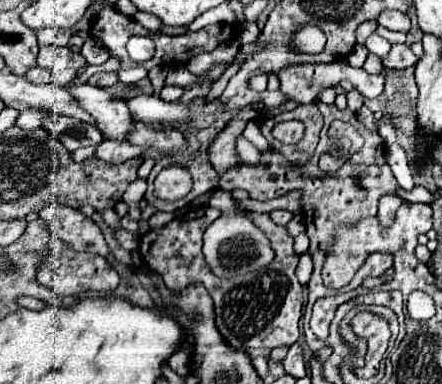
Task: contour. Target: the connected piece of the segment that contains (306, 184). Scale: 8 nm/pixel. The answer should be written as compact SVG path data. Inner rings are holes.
M318 104L318 110L322 110L322 116L324 116L322 140L320 140L320 144L318 144L312 160L308 160L308 162L304 162L304 164L292 164L292 162L288 162L288 160L286 160L280 152L276 152L276 150L264 150L258 164L238 162L236 166L232 166L232 168L226 170L224 174L218 174L212 166L208 166L208 160L188 158L188 160L182 160L182 162L180 162L180 156L176 156L176 154L166 154L166 156L162 156L162 158L154 164L154 168L152 168L150 176L148 176L148 192L146 192L146 200L148 200L152 206L156 206L156 208L162 210L162 212L176 212L178 208L188 206L188 204L190 204L196 196L200 196L200 194L206 194L206 192L212 192L212 190L218 190L218 188L220 188L220 190L230 190L230 184L232 184L232 188L242 188L242 190L246 190L252 200L260 200L260 202L272 200L272 198L278 198L278 196L284 196L284 194L288 194L288 192L292 192L292 190L300 190L300 192L302 192L300 202L302 202L302 210L304 210L306 234L308 234L308 238L310 238L308 254L312 256L312 262L314 262L312 280L310 280L310 284L308 284L303 328L306 344L308 344L310 350L314 350L314 352L326 346L324 340L318 340L318 338L314 336L314 332L310 330L309 320L314 302L316 302L318 298L322 298L322 296L332 296L340 294L340 292L345 293L354 290L354 288L362 286L362 282L364 282L368 276L370 276L370 278L378 278L378 276L382 276L382 274L392 266L392 254L390 254L390 252L374 252L374 254L370 254L370 256L366 258L366 262L362 264L362 268L356 272L354 280L348 285L339 290L328 290L328 288L324 288L324 286L322 286L322 278L320 278L320 270L322 270L326 246L332 242L332 234L334 234L336 226L338 226L338 224L354 224L354 222L358 222L358 220L362 220L362 218L366 218L366 216L376 216L376 214L378 214L378 200L380 200L382 196L386 196L386 194L398 196L398 188L400 188L398 182L396 182L396 178L394 178L394 174L392 174L392 170L390 170L390 166L388 166L388 162L386 162L386 144L384 144L384 140L382 140L378 134L370 132L364 124L360 124L358 118L356 118L356 114L350 112L348 108L346 108L346 110L338 110L334 104L330 104L330 106L328 106L328 104ZM336 118L338 118L338 120L344 120L344 122L350 122L350 124L354 124L354 126L358 128L358 132L360 132L362 138L364 138L364 148L362 148L358 154L354 154L338 172L332 172L332 174L330 174L330 172L322 172L322 170L318 168L318 158L320 158L320 156L324 154L324 150L326 150L324 132L328 132L330 124L332 124ZM176 162L180 162L182 166L186 166L186 168L190 170L192 180L194 180L194 186L192 186L192 190L190 190L184 198L174 200L174 202L164 202L164 200L160 200L160 198L154 196L154 186L152 186L152 184L154 184L156 174L158 174L162 168L166 168L166 166L170 166L170 164L176 164Z

